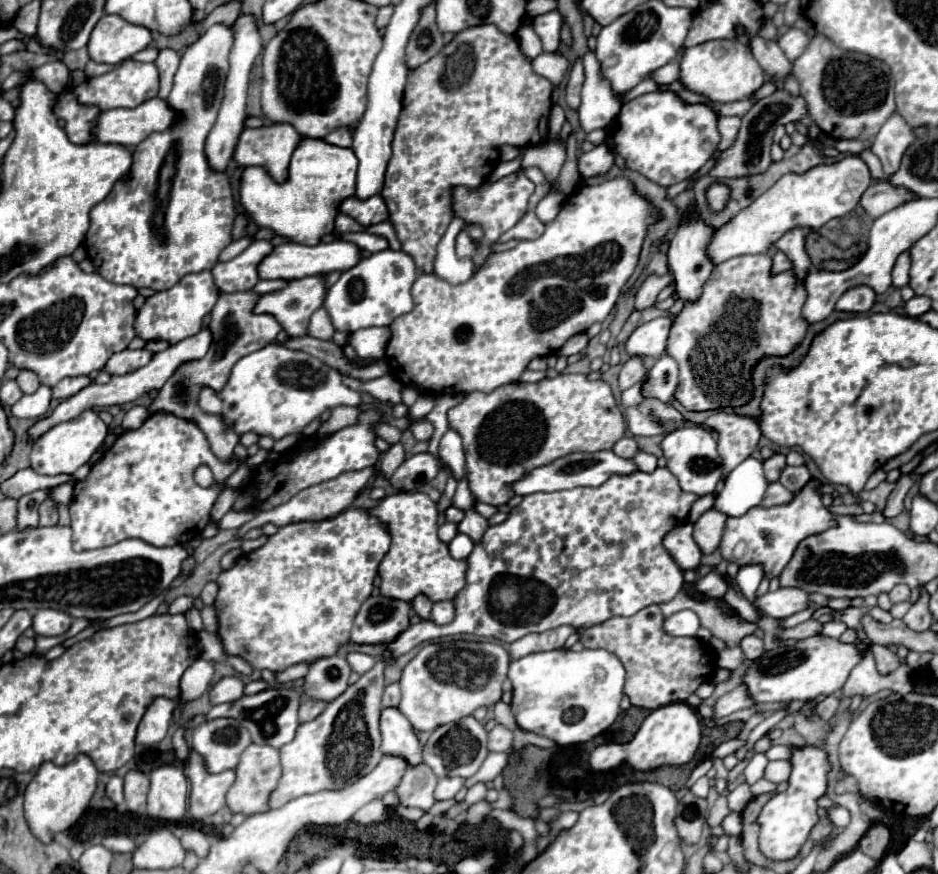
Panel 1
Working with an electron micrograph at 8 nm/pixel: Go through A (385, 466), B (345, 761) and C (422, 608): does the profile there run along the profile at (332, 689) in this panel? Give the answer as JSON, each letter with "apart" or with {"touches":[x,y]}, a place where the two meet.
{"A":"apart","B":{"touches":[339,694]},"C":"apart"}

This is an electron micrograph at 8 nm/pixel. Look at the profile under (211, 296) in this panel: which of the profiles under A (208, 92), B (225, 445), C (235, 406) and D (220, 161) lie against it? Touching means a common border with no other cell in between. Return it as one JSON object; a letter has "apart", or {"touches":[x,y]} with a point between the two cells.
{"A":{"touches":[182,277]},"B":{"touches":[216,303]},"C":"apart","D":"apart"}

